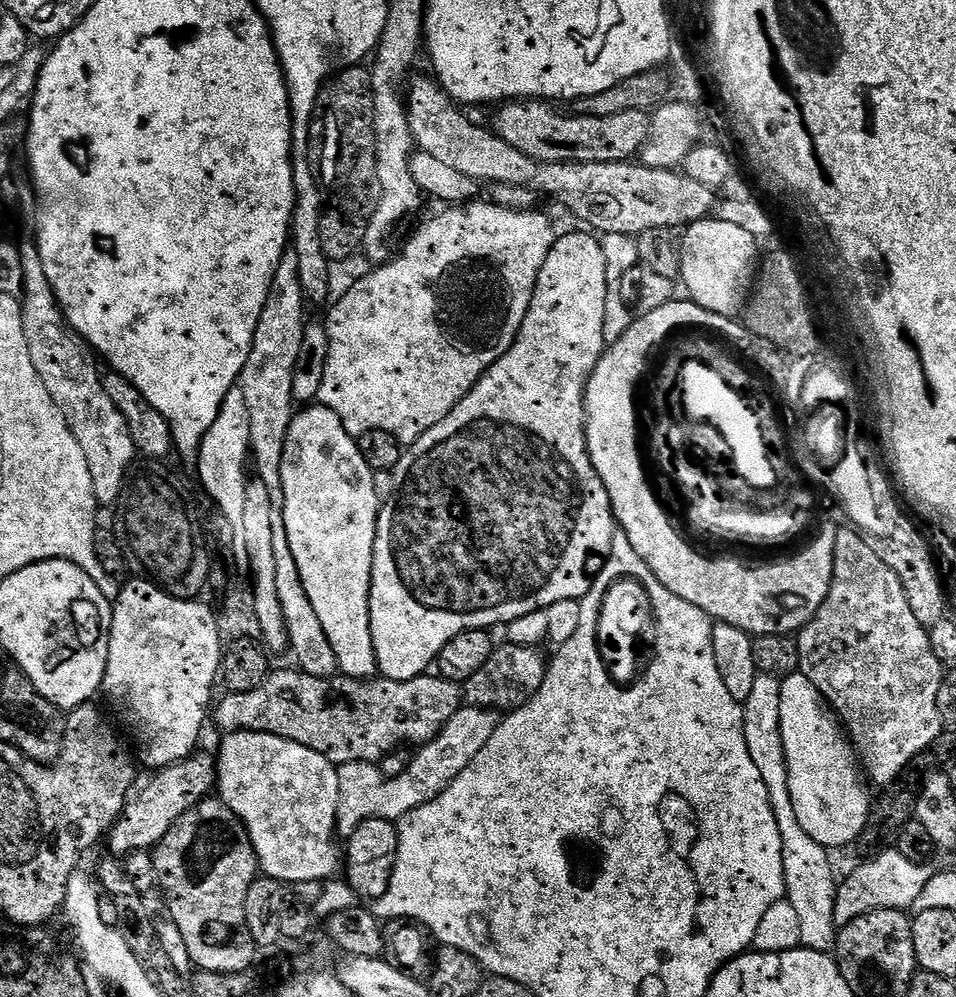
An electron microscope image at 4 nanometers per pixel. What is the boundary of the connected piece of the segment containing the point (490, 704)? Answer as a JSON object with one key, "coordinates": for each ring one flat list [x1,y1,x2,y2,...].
{"coordinates":[[510,643,493,647,486,666,482,666,482,670,474,674,474,678,464,681,463,699,477,708,493,710,521,708,539,690,548,673,548,660,540,651,541,649,536,646,527,648]]}

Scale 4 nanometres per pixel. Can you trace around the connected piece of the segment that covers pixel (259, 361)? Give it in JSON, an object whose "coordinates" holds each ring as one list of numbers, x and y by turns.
{"coordinates":[[294,250,285,251,283,258,278,262,278,270,274,274,274,282,270,286,270,294,266,298,266,306,262,306,262,318,258,318,258,330,254,330,254,346,250,350,250,358,242,370,238,385,246,394,247,409,250,410,250,434,252,435,251,459,256,462,255,475,262,482,266,482,266,490,270,490,272,507,277,509,274,514,274,560,278,562,278,598,282,602,282,612,286,618,290,652,296,655,295,663,299,671,310,674,314,678,331,678,337,675,338,658,334,656,334,646,322,630,322,622,318,622,318,613,310,604,306,596,306,586,302,586,302,574,298,574,298,562,294,562,294,554,290,554,290,542,286,538,284,529,284,491,282,490,282,454,284,443,290,430,290,422,294,415,294,401,292,387,294,386,294,362,298,362,298,349,302,347,304,337,304,291,298,276,298,254]]}

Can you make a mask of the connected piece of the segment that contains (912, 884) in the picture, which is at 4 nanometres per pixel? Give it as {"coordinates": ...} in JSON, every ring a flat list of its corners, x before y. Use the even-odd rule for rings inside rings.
{"coordinates":[[885,850,873,855,869,864,860,864,848,877,839,881,836,890,836,922,843,926,854,918,879,908,908,910,923,887,930,882,933,869,923,864,910,862,898,854],[892,855,892,856,891,856]]}

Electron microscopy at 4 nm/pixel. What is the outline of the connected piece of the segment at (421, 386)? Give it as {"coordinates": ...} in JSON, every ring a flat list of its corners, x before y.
{"coordinates":[[468,202,463,206,452,206,441,216,436,216,421,232,416,232,408,240,408,245,404,248,404,253,395,260,389,259,387,262,373,267,369,276,364,276,326,315,328,325,328,337,330,338,330,354,326,358,326,378,322,378,322,390,320,391,319,403,323,407,334,410,338,418,342,418,342,426,354,437,361,437,368,431,384,430,397,440,402,446,407,446,415,442,426,430,438,426,475,384,482,379,484,372,514,342,526,314,530,310,532,295,538,282,538,274,542,270,542,262,552,249,552,243,557,240,557,233,552,233,552,224,537,210,517,210,515,208,503,208,501,204,487,202]]}

